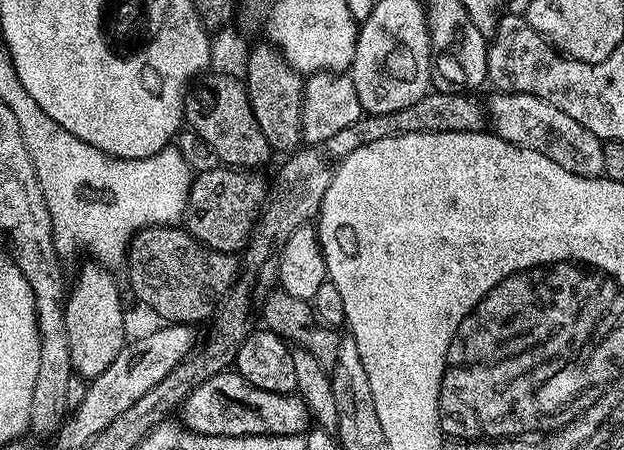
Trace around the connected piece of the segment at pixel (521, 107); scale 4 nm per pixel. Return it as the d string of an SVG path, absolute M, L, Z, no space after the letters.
M500 90L488 97L487 111L491 128L496 135L507 142L518 144L531 150L539 150L547 154L559 166L571 170L580 176L600 177L605 171L605 144L591 130L584 128L571 114L559 110L559 106L551 106L543 98L535 94L522 92L502 92Z

